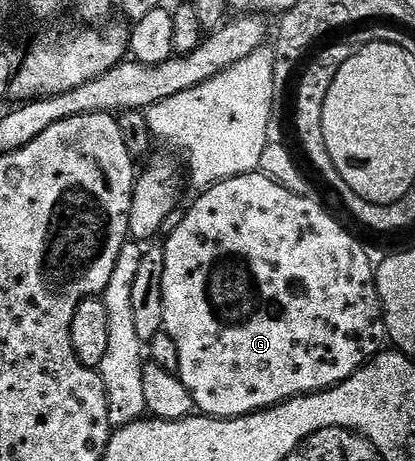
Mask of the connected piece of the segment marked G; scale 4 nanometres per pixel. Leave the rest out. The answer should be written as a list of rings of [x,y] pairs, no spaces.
[[[260,170],[219,181],[204,189],[198,196],[201,197],[187,208],[183,222],[179,222],[179,230],[168,233],[166,240],[169,241],[164,241],[163,244],[163,330],[179,350],[177,375],[183,386],[187,386],[198,413],[231,420],[235,416],[249,416],[253,412],[273,408],[287,400],[294,400],[297,396],[325,392],[351,378],[351,374],[355,374],[366,362],[382,352],[387,344],[387,333],[385,313],[381,310],[377,289],[375,260],[369,257],[368,250],[316,198],[292,193]]]

